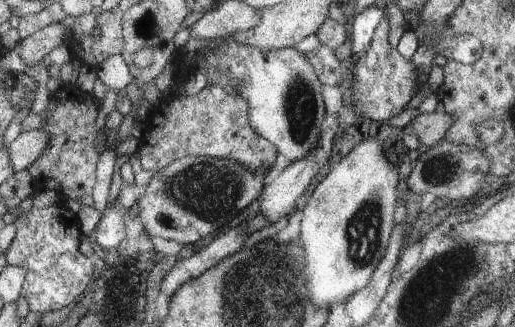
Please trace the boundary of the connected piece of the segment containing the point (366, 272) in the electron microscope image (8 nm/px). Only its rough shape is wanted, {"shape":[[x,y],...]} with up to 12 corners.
{"shape":[[365,138],[321,180],[300,242],[315,308],[367,287],[399,168]]}

